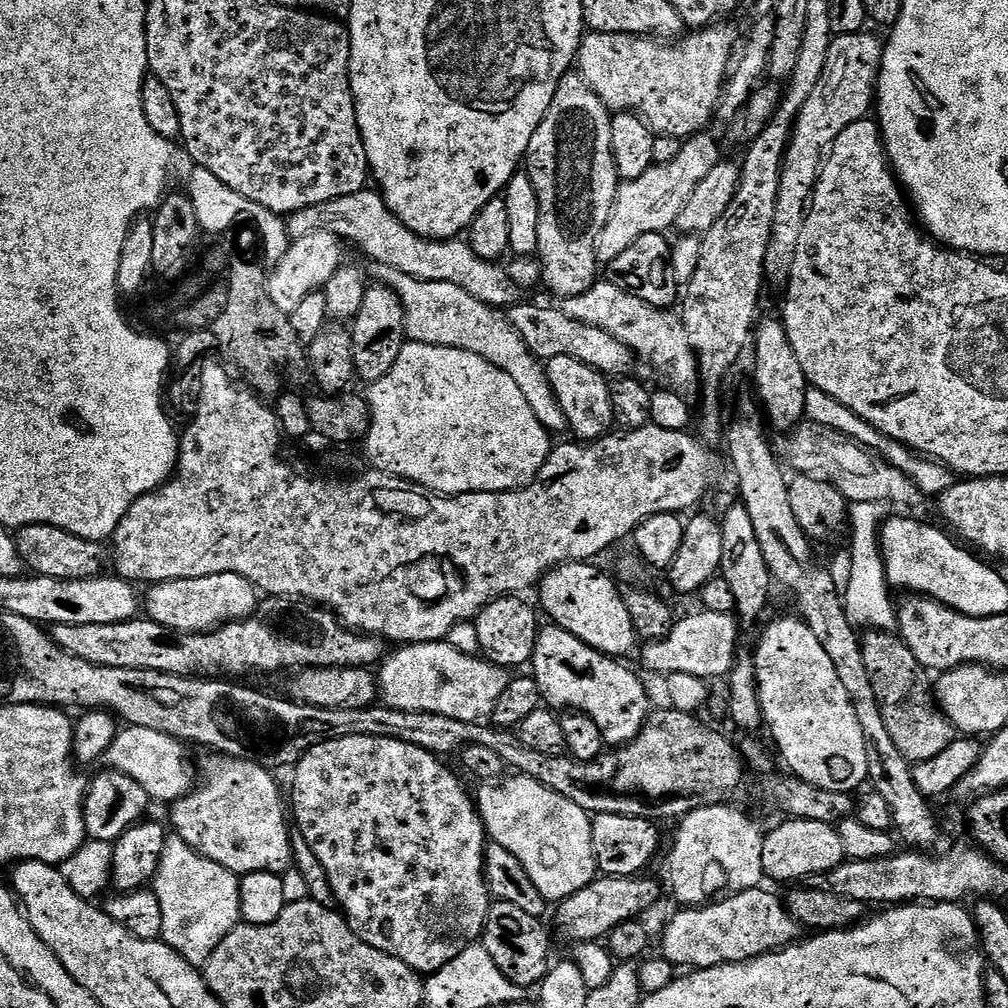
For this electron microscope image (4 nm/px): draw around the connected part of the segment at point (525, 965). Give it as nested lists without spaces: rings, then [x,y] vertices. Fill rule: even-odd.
[[[496,900],[488,909],[488,921],[484,927],[482,943],[490,954],[494,966],[511,984],[522,986],[526,990],[539,985],[548,973],[552,956],[552,940],[544,929],[541,917],[531,917],[519,906],[508,901]]]

